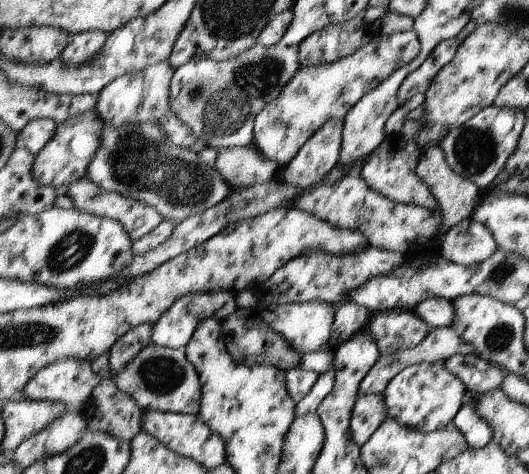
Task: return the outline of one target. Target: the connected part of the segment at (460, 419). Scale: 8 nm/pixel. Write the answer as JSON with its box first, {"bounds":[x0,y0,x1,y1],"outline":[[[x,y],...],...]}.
{"bounds":[452,399,493,449],"outline":[[[465,399],[460,411],[457,412],[456,419],[452,422],[461,433],[464,433],[469,448],[481,449],[492,442],[493,429],[485,419],[481,419],[473,401]]]}

